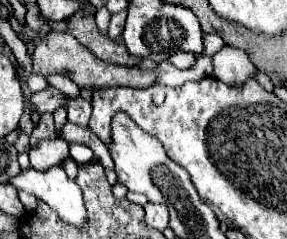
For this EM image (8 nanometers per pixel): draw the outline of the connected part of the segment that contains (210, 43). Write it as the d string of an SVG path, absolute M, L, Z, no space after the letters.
M208 34L204 35L204 37L204 47L202 49L204 55L214 55L214 53L217 53L225 45L223 39L219 35Z

